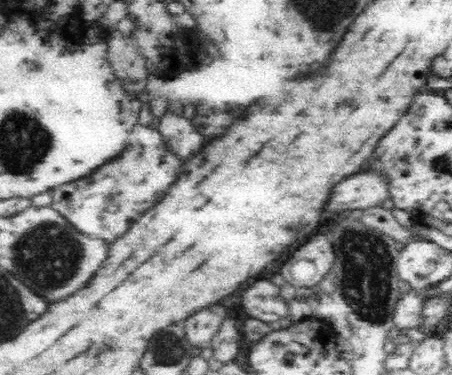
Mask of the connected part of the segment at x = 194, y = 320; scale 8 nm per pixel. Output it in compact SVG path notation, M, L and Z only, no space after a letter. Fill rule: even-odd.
M220 304L198 310L186 322L180 322L185 330L186 342L206 356L209 351L209 342L222 326L224 318L226 318L226 310Z

